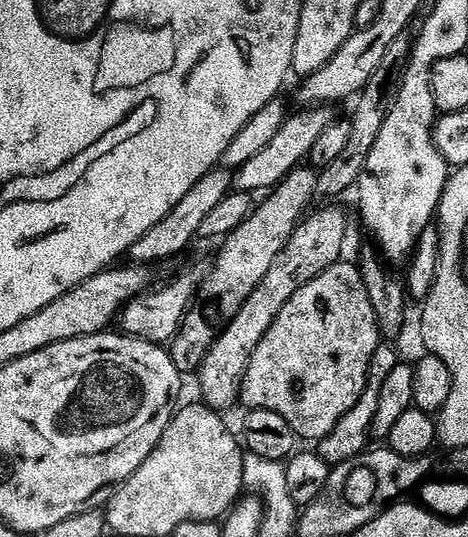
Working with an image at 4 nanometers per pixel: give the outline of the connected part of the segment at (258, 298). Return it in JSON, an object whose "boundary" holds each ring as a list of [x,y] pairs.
{"boundary":[[[325,208],[322,212],[314,211],[306,215],[293,232],[287,246],[275,258],[271,270],[267,270],[267,278],[243,302],[239,314],[235,314],[220,329],[217,341],[211,346],[207,358],[201,364],[199,379],[204,403],[214,410],[226,410],[238,403],[241,394],[241,379],[253,352],[263,342],[267,330],[279,318],[279,310],[291,302],[291,298],[307,282],[311,282],[319,274],[323,274],[332,264],[342,259],[341,251],[345,248],[345,239],[349,236],[349,220],[341,208]]]}

